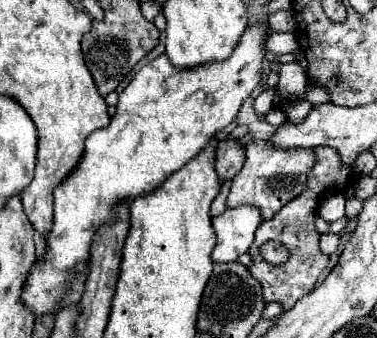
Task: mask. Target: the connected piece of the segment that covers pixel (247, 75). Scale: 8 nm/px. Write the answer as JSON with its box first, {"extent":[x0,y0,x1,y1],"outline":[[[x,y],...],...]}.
{"extent":[23,22,269,318],"outline":[[[255,22],[245,28],[237,50],[233,50],[225,62],[211,62],[209,66],[197,66],[197,70],[173,70],[169,58],[161,54],[133,76],[129,86],[119,94],[117,114],[111,118],[111,124],[87,138],[81,164],[55,190],[55,220],[47,236],[45,258],[33,266],[23,288],[23,302],[35,312],[37,318],[49,314],[61,304],[63,294],[75,274],[75,264],[89,260],[89,250],[97,228],[113,220],[113,206],[119,200],[133,200],[155,190],[169,174],[177,172],[191,158],[195,158],[209,142],[209,138],[213,138],[221,128],[235,120],[245,98],[249,98],[263,80],[263,50],[269,34],[269,26]]]}

